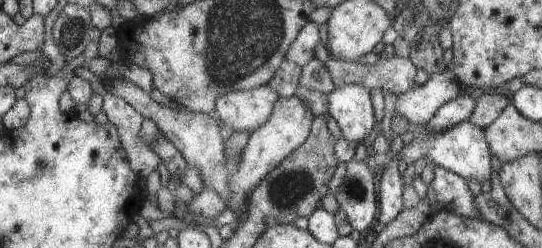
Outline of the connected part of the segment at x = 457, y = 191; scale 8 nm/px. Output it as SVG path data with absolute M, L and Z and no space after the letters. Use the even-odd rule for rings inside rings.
M436 166L434 173L435 176L431 183L432 187L434 187L438 202L443 203L447 210L452 210L455 214L460 214L461 216L469 218L482 218L483 220L486 220L479 212L476 200L468 187L467 181L461 175L440 166Z

